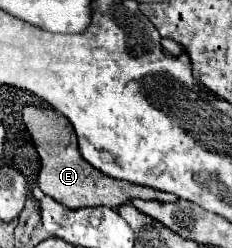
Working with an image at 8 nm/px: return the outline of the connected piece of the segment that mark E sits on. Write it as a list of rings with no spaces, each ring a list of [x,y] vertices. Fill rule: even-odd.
[[[27,106],[27,108],[23,108],[23,122],[25,122],[25,126],[35,142],[35,148],[39,152],[39,158],[41,158],[41,172],[39,172],[37,184],[43,190],[43,194],[51,196],[59,204],[63,204],[71,210],[77,210],[77,208],[95,208],[95,206],[119,208],[121,204],[127,204],[133,198],[157,200],[157,202],[175,202],[177,200],[175,194],[159,192],[159,190],[131,184],[131,182],[111,180],[109,176],[103,176],[97,168],[91,168],[91,164],[87,164],[77,150],[77,136],[73,132],[71,122],[57,110]]]

